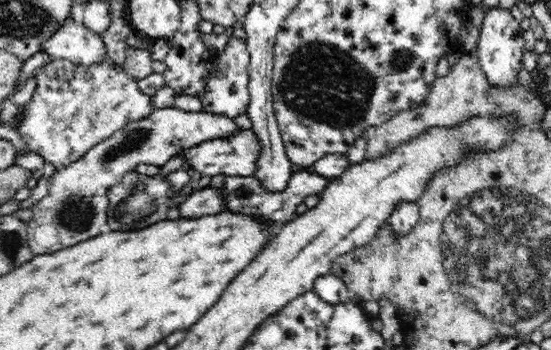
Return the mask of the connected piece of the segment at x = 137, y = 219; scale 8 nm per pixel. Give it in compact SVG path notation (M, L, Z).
M181 152L161 168L162 172L156 177L149 177L137 171L128 172L118 185L113 185L113 188L107 191L107 230L137 231L137 229L143 229L159 221L167 220L171 198L170 184L166 183L162 177L174 170L185 169L189 176L196 178L197 171L193 165L189 164L189 160L185 158L185 153Z

